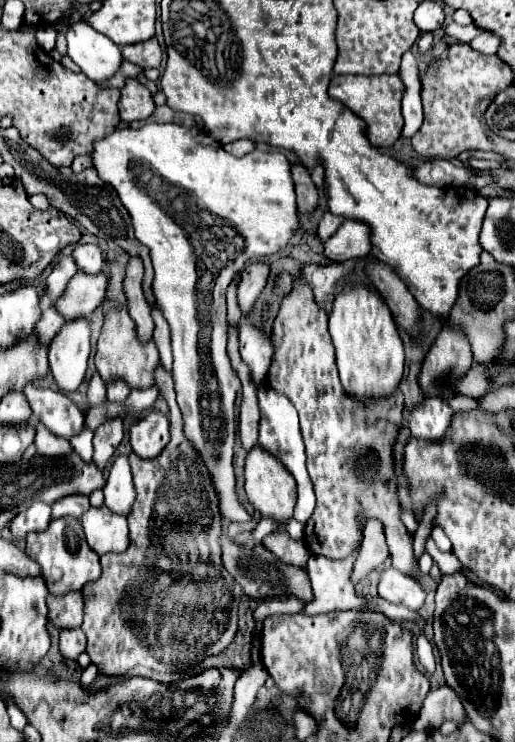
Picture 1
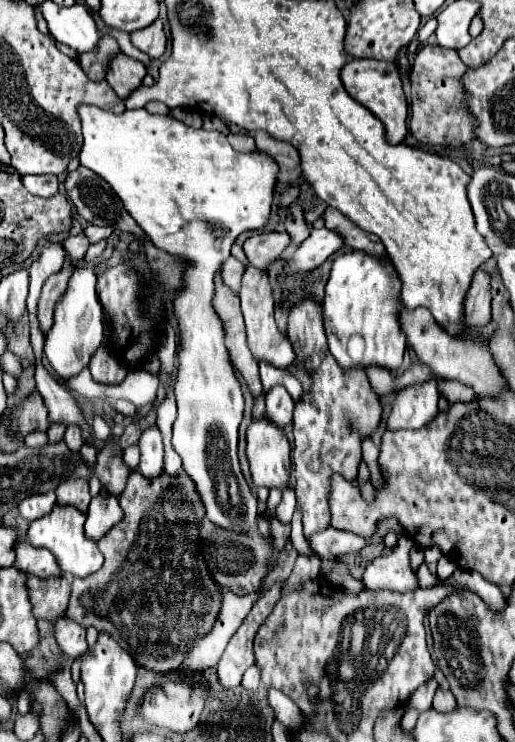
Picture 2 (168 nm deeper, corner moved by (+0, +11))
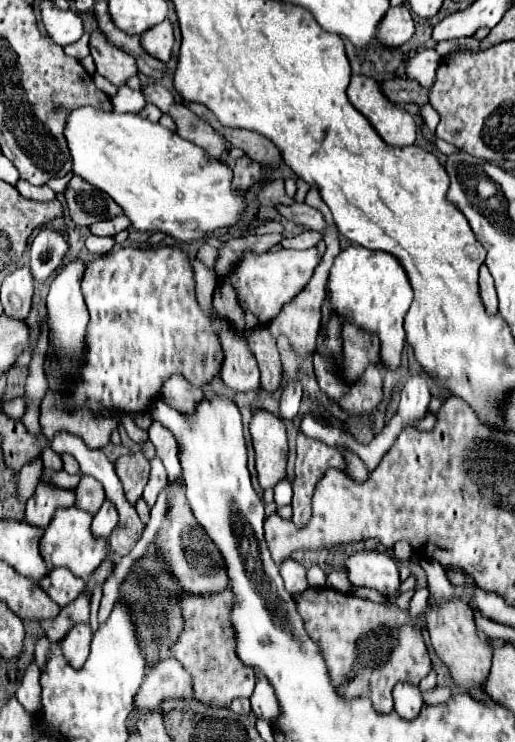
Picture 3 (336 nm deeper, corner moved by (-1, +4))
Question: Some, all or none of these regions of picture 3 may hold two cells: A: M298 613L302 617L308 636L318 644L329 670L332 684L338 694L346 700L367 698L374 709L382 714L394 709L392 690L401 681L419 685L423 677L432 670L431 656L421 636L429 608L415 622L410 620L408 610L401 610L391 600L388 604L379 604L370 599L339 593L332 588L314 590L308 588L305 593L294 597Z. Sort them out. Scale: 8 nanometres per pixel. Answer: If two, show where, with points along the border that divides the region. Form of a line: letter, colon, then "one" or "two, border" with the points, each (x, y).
A: one

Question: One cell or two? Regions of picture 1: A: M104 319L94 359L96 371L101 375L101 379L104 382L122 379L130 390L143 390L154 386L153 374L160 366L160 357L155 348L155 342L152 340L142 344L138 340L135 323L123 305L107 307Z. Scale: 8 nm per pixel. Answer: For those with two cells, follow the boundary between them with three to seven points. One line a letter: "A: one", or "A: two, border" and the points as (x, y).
A: one

